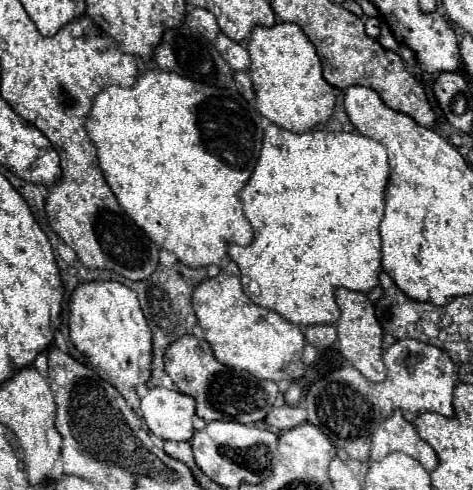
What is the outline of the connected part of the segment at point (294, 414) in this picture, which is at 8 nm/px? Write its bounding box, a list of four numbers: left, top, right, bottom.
[265,405,307,429]

